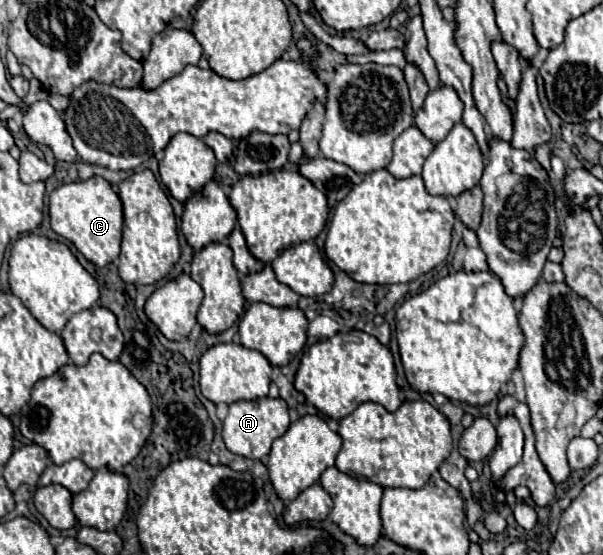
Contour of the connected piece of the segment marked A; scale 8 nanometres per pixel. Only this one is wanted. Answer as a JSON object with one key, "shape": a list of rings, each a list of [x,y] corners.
{"shape":[[[261,397],[255,401],[233,401],[229,405],[229,413],[223,421],[223,441],[225,447],[237,455],[243,455],[247,459],[263,459],[269,455],[271,443],[275,437],[281,437],[289,429],[291,421],[287,415],[287,403],[277,397]]]}

